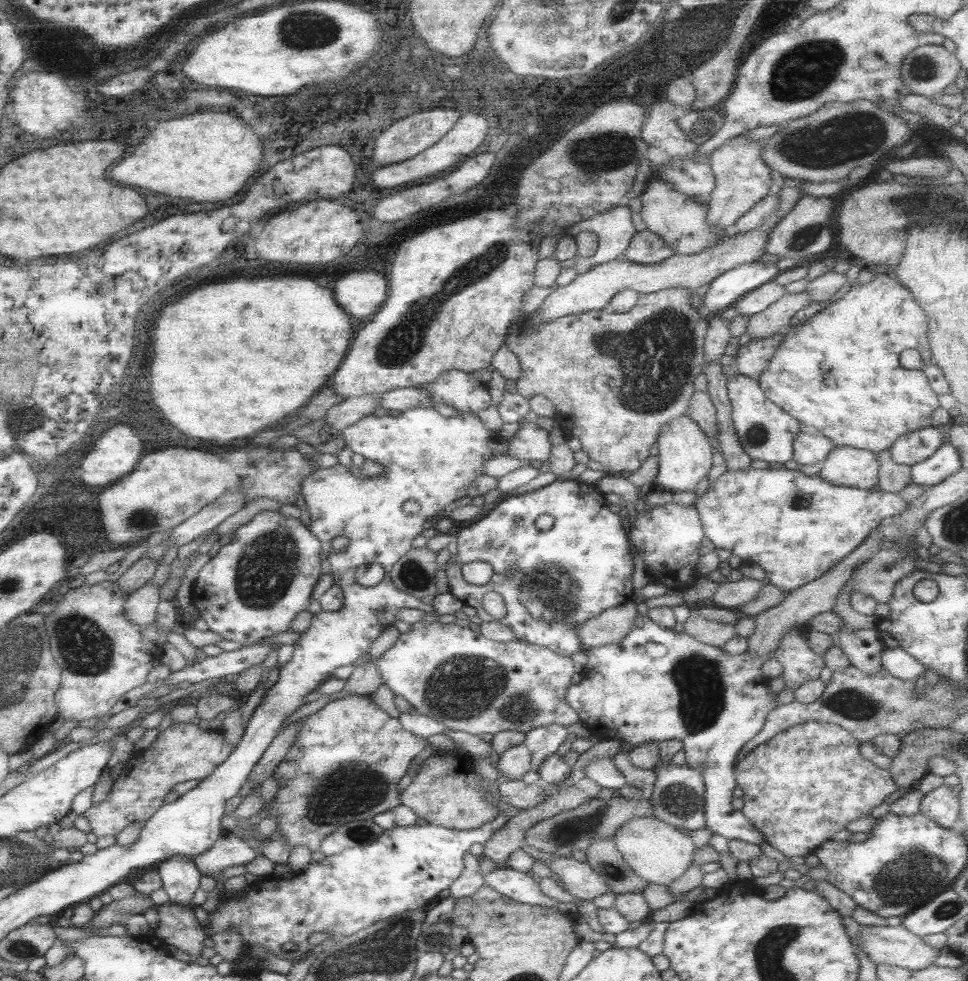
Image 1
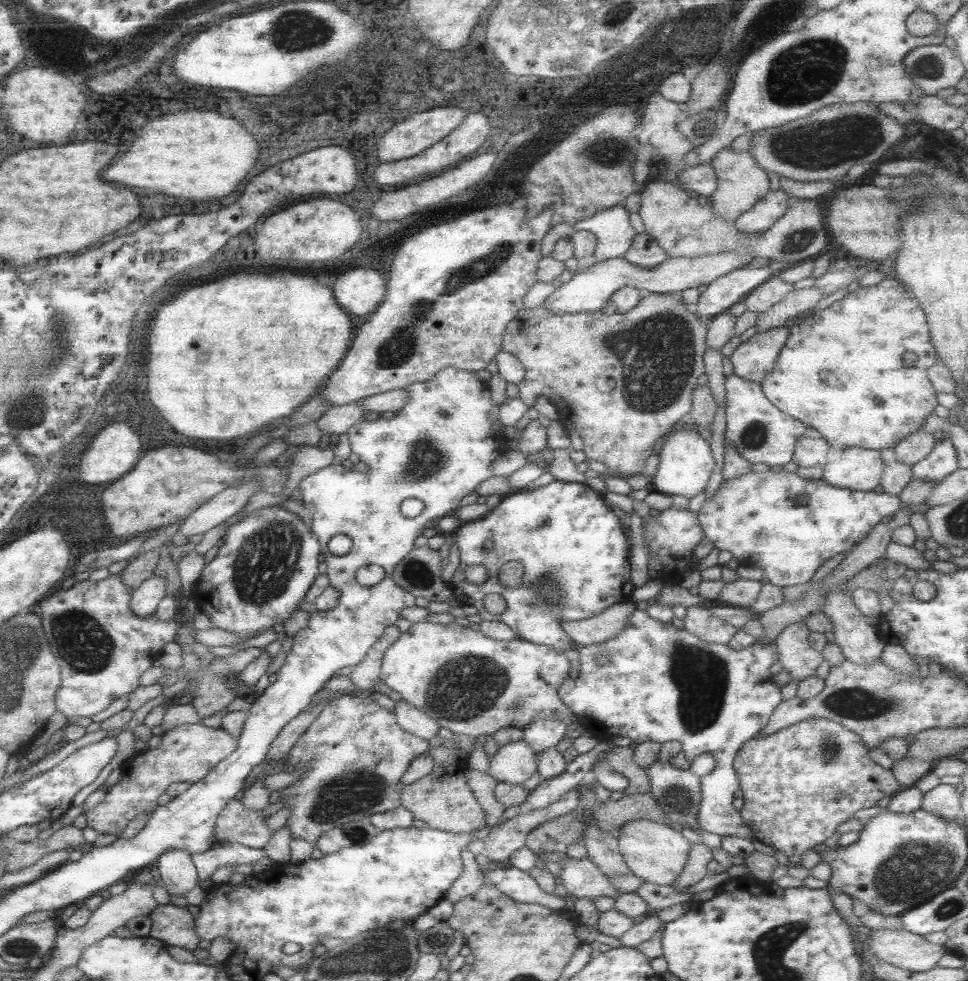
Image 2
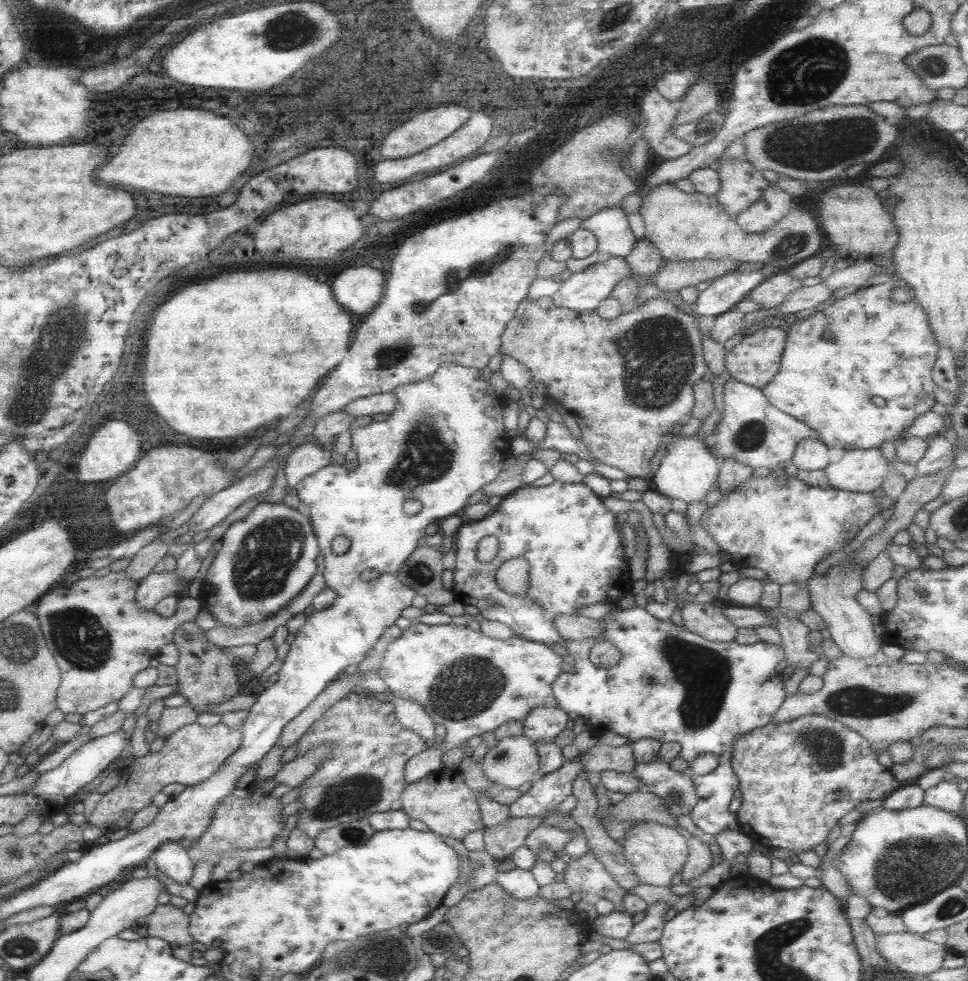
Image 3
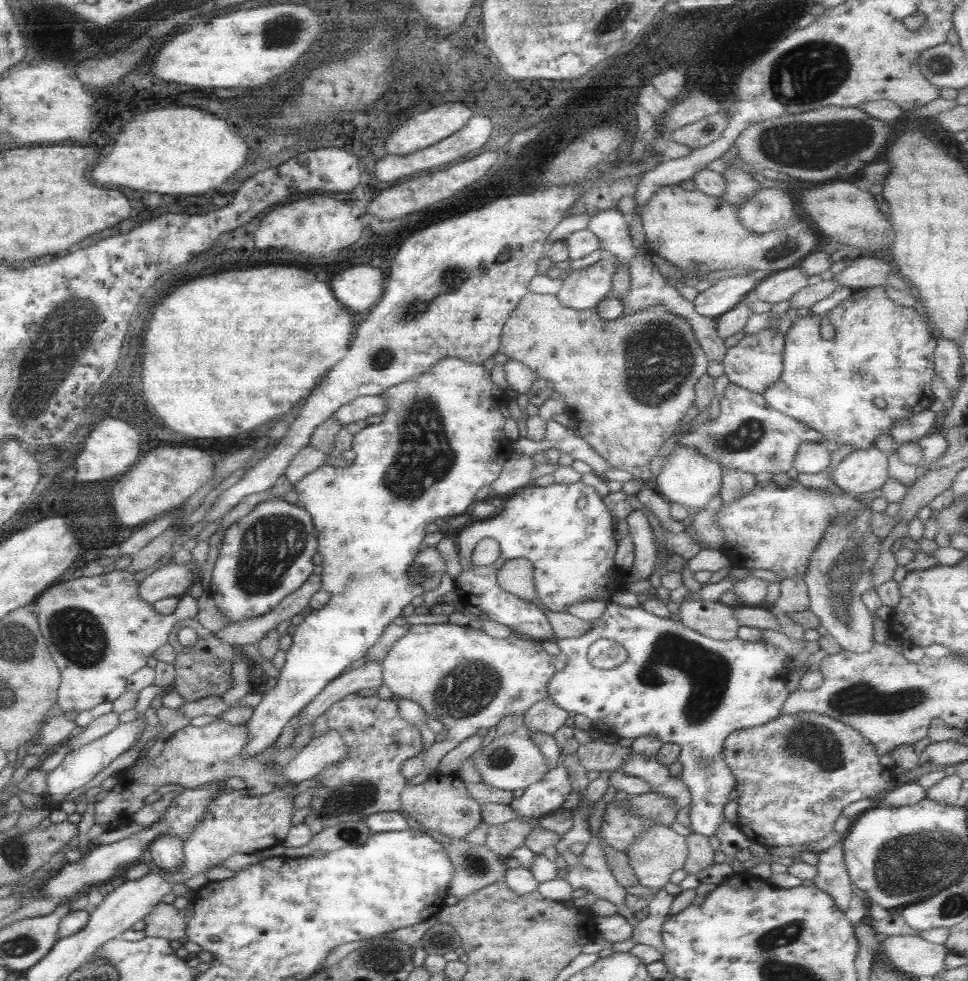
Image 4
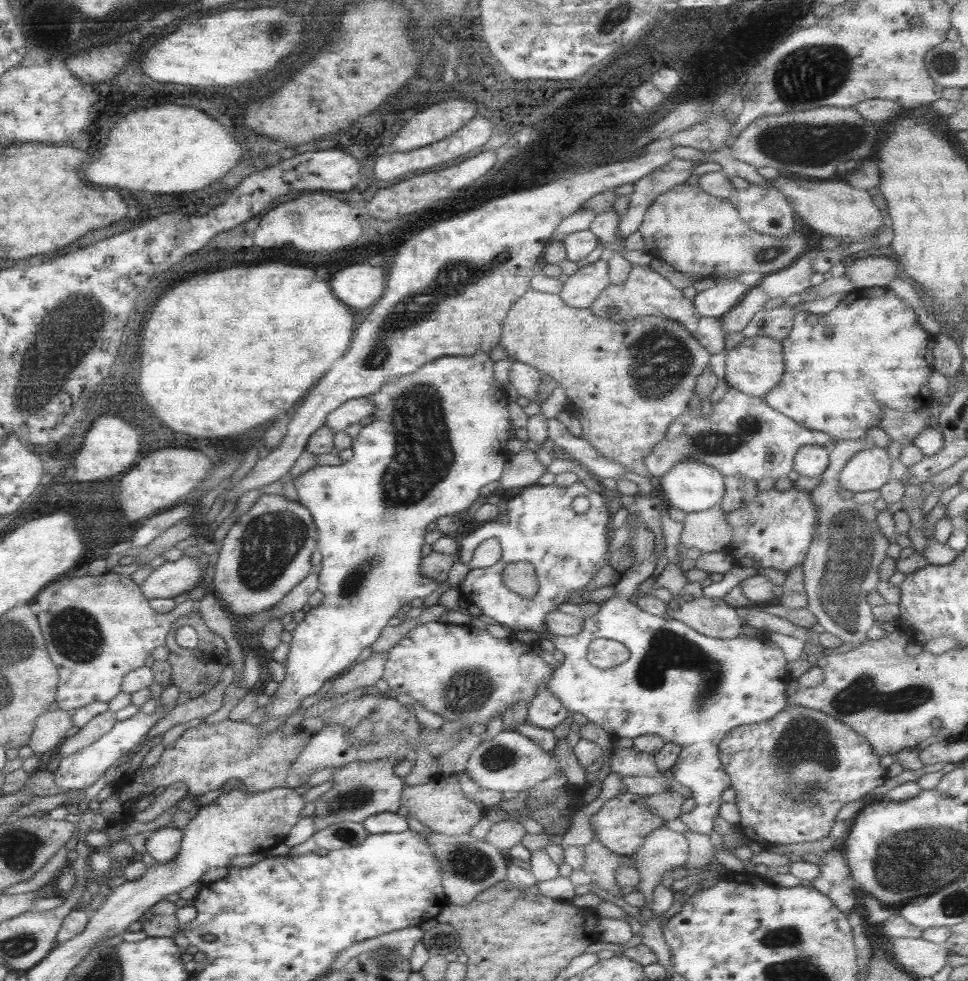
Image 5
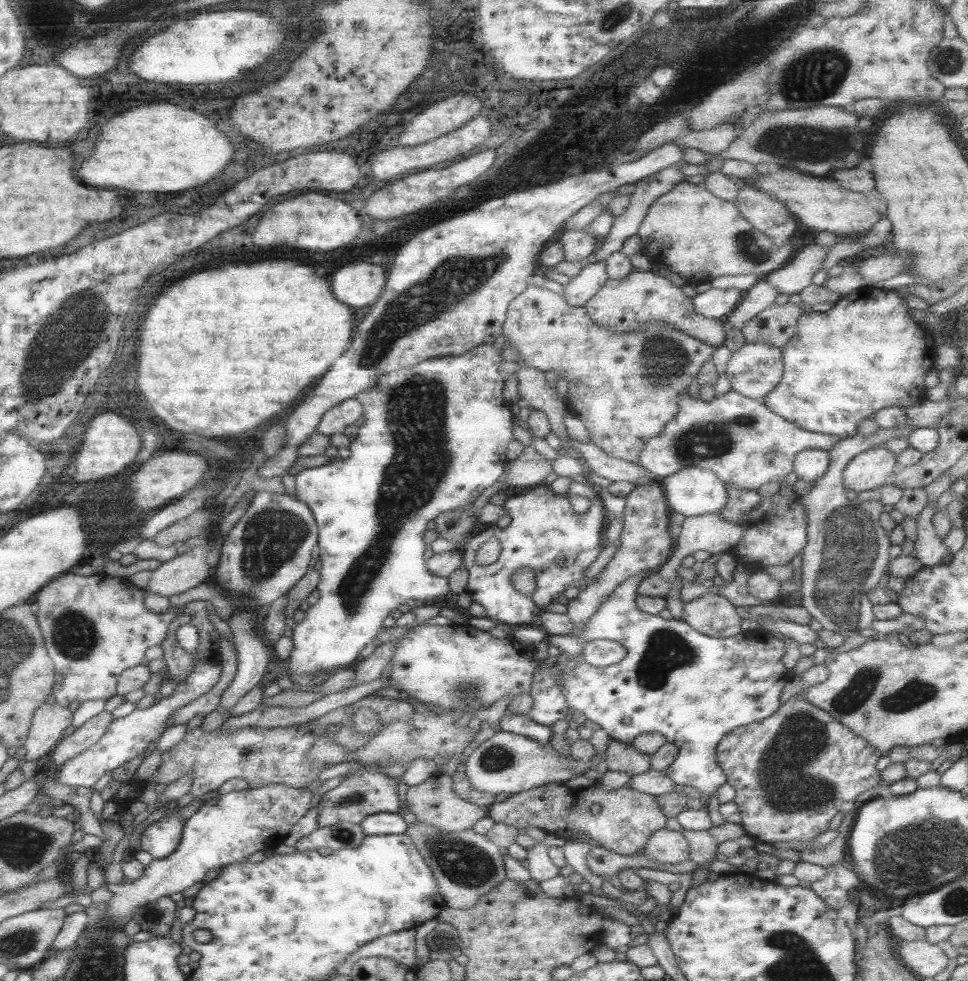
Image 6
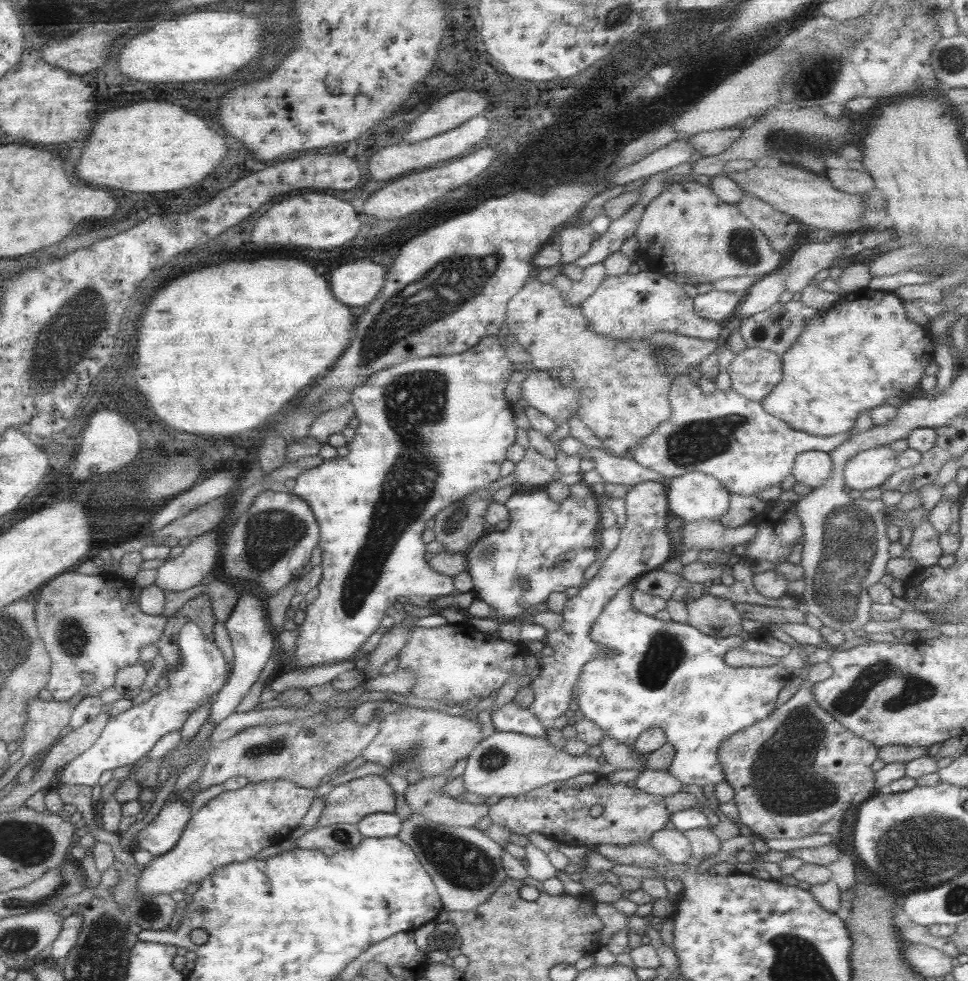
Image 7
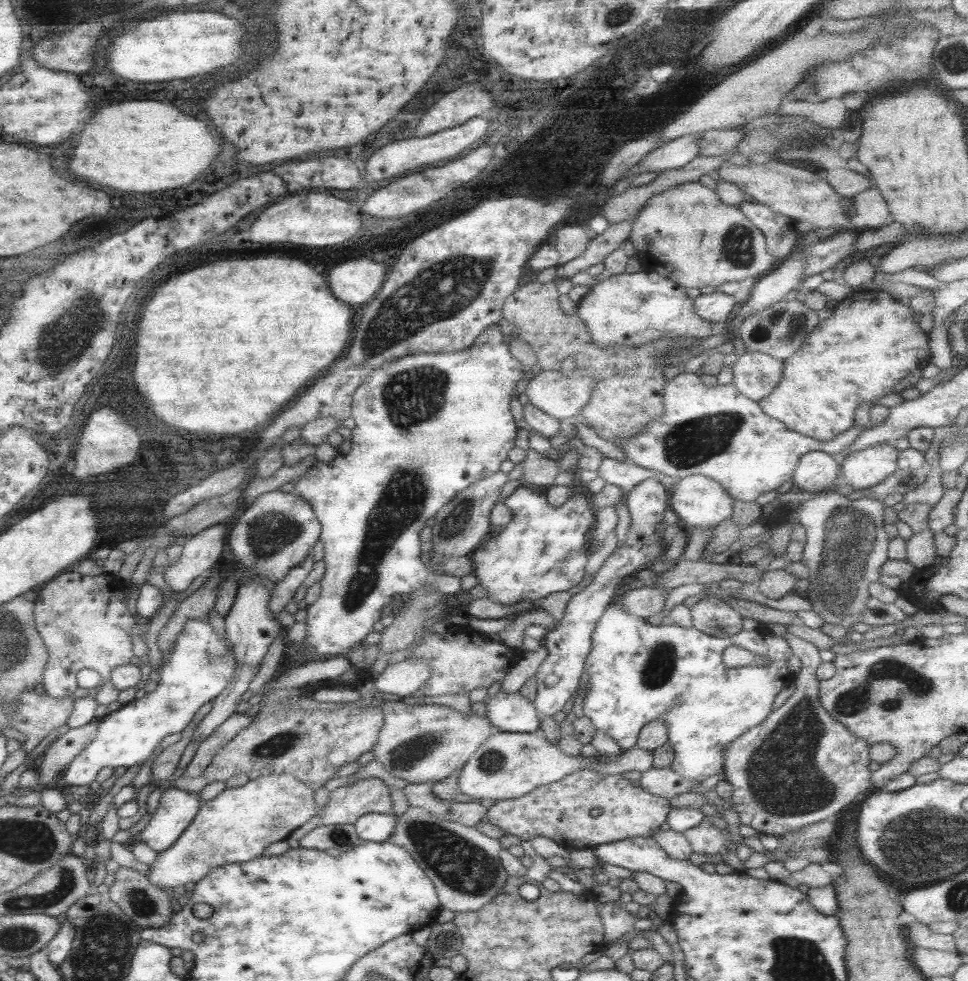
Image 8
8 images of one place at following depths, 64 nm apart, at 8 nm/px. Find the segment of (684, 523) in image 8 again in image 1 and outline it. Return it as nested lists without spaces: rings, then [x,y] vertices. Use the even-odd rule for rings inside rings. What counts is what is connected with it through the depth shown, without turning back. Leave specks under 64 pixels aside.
[[[679,416],[662,426],[657,434],[656,476],[653,478],[653,486],[658,490],[667,492],[694,492],[697,482],[706,478],[709,468],[712,466],[712,441],[699,430],[699,426],[687,418]]]

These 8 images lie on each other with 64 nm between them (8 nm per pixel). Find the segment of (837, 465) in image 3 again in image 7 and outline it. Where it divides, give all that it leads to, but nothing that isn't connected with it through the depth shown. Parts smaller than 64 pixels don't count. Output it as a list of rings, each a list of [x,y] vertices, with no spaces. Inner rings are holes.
[[[890,445],[871,447],[855,454],[842,470],[844,486],[861,492],[879,488],[896,470],[896,453]]]

